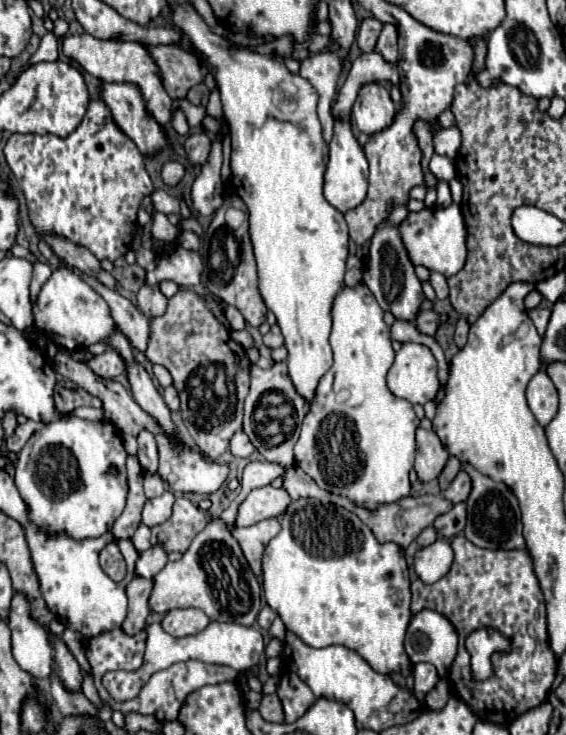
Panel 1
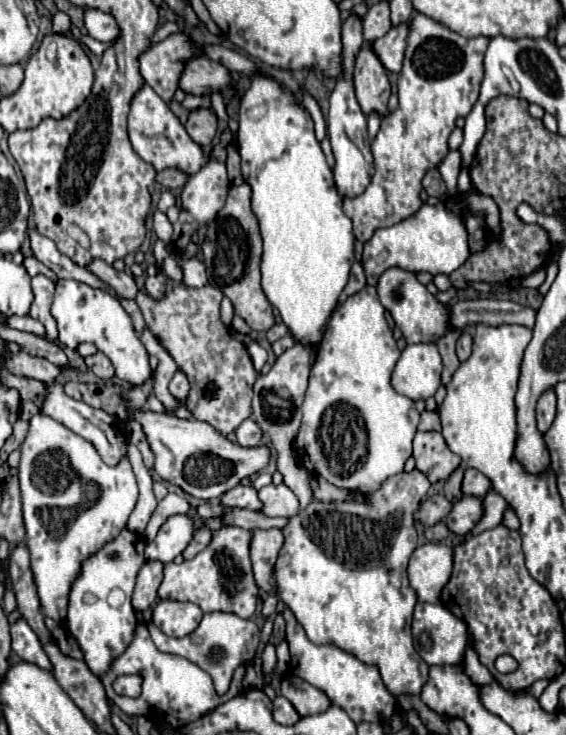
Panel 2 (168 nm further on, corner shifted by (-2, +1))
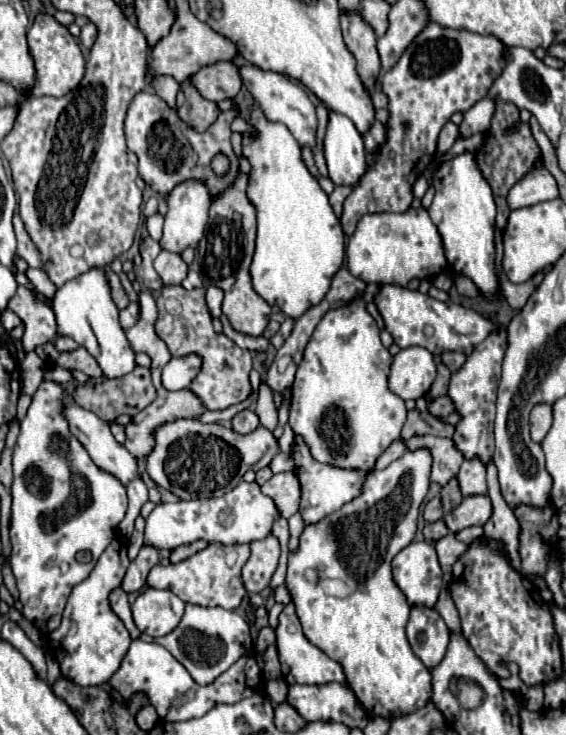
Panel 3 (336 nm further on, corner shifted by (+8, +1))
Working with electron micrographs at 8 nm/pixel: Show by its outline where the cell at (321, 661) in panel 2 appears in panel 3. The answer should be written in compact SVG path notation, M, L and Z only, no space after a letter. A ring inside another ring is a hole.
M288 603L284 605L280 613L280 623L276 629L276 647L278 647L278 657L282 665L282 675L286 683L308 683L308 685L324 685L324 683L342 683L346 685L346 675L342 671L342 665L334 659L330 659L326 653L322 653L318 647L314 647L302 633L300 621L288 613L294 613L294 605Z

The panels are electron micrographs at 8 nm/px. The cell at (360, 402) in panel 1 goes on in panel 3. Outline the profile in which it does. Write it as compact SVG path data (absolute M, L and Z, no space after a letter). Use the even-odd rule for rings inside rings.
M376 285L338 309L330 309L316 325L292 387L290 427L302 437L318 463L340 469L372 471L376 459L400 439L406 423L404 401L388 389L392 355L380 341L378 325L366 311Z

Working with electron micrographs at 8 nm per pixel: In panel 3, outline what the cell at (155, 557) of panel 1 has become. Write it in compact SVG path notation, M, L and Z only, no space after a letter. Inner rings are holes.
M242 481L230 493L216 499L194 499L178 503L160 503L146 519L146 545L156 549L176 549L180 545L204 539L208 543L250 543L264 539L270 533L272 523L278 519L276 505L272 499L260 493L258 483Z

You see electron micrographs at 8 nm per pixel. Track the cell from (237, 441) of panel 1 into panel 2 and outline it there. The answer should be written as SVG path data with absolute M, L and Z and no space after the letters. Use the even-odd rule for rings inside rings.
M248 417L236 429L236 441L244 447L256 447L262 441L262 429L258 427L258 423L254 423L254 419Z

